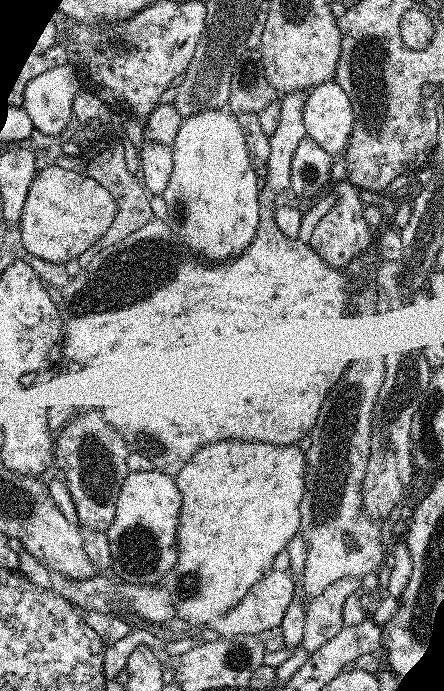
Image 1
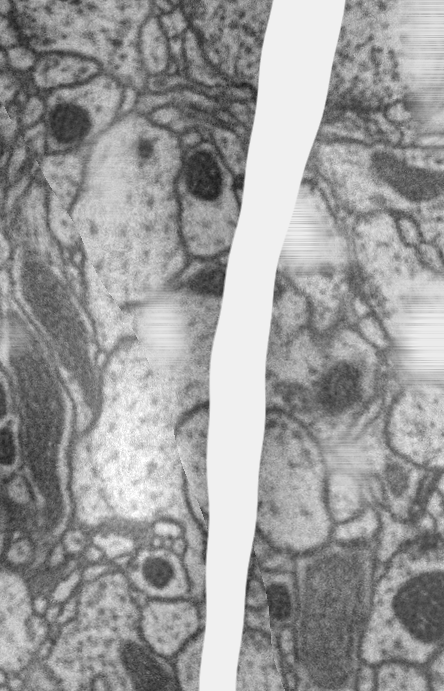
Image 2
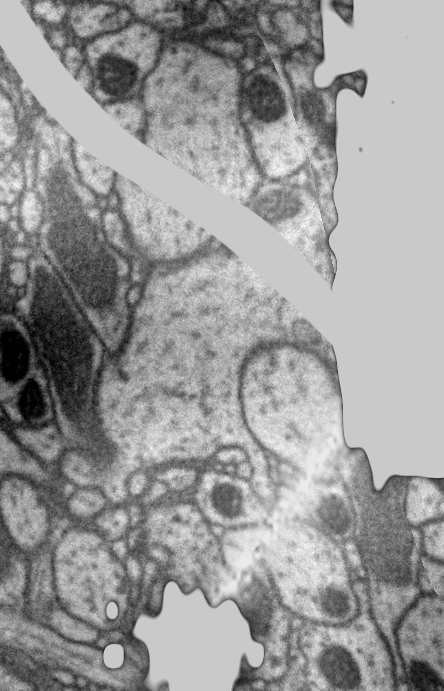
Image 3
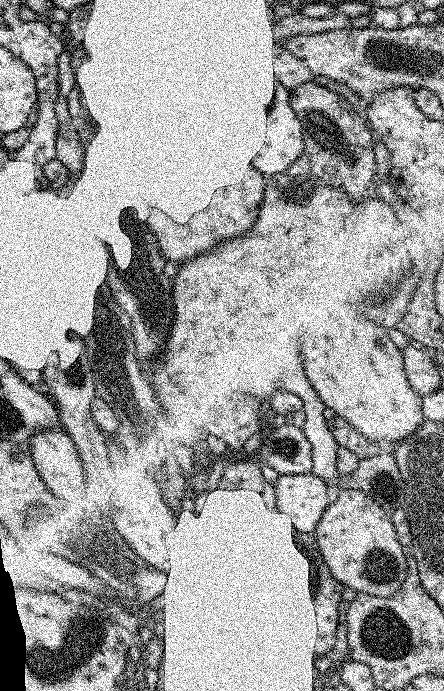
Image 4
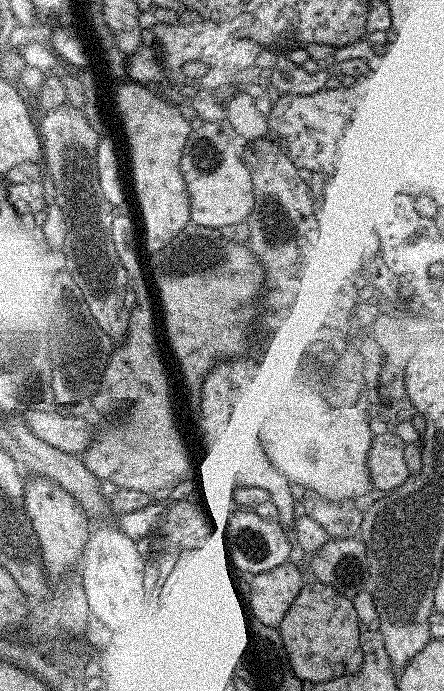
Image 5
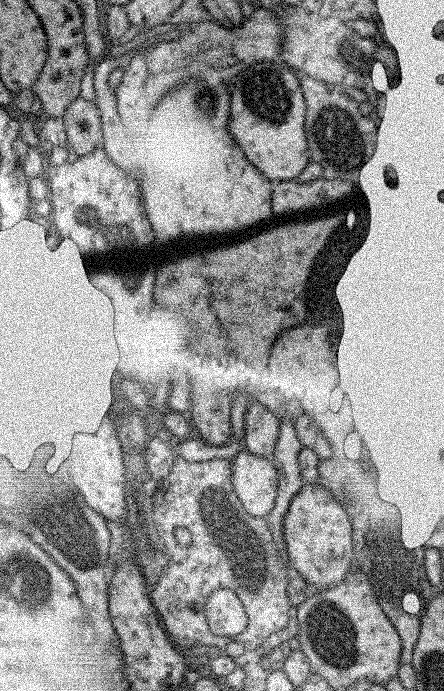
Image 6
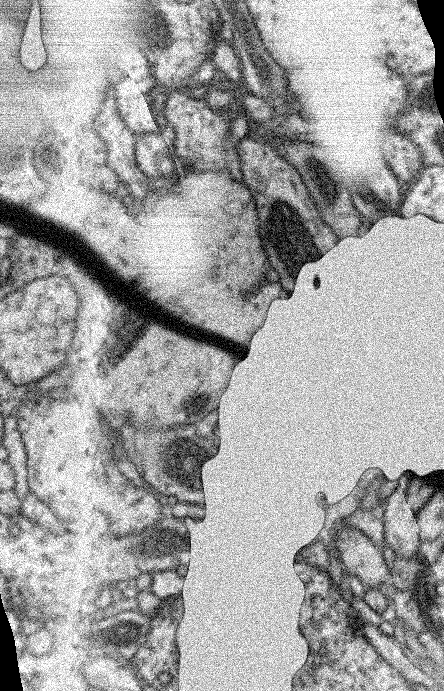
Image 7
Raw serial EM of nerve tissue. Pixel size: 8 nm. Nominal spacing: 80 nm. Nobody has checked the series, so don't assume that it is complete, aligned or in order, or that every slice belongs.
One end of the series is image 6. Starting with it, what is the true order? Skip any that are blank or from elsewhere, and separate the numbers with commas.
6, 7, 1, 4, 2, 3, 5

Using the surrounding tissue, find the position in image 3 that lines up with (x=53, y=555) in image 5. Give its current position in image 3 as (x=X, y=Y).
(x=24, y=562)

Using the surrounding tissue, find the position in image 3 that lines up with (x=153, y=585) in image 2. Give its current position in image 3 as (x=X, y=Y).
(x=222, y=509)

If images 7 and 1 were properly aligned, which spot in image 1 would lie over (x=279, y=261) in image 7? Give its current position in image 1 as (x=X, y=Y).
(x=322, y=430)

